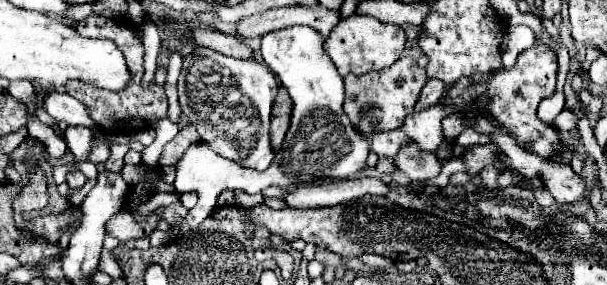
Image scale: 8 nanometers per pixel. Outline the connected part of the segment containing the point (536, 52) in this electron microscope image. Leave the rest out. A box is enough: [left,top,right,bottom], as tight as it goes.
[443,44,561,160]

